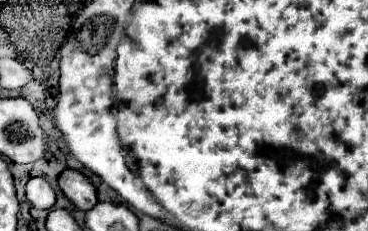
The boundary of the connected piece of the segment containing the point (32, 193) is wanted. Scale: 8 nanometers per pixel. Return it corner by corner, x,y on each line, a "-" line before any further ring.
33,177
27,183
27,199
37,209
51,209
55,205
55,191
43,177

